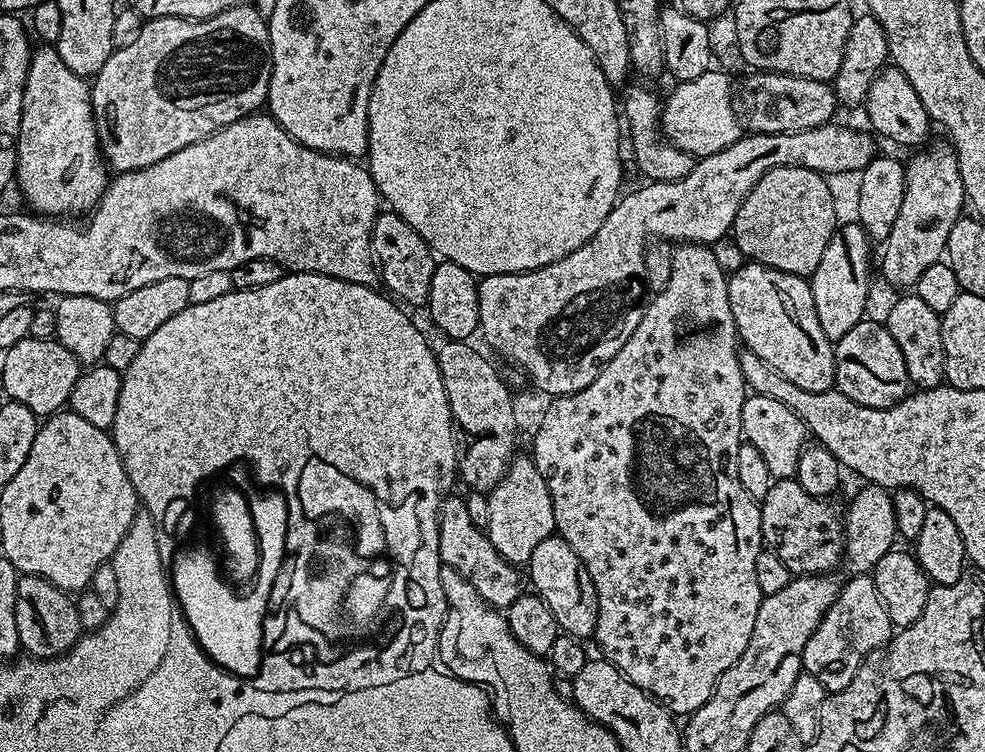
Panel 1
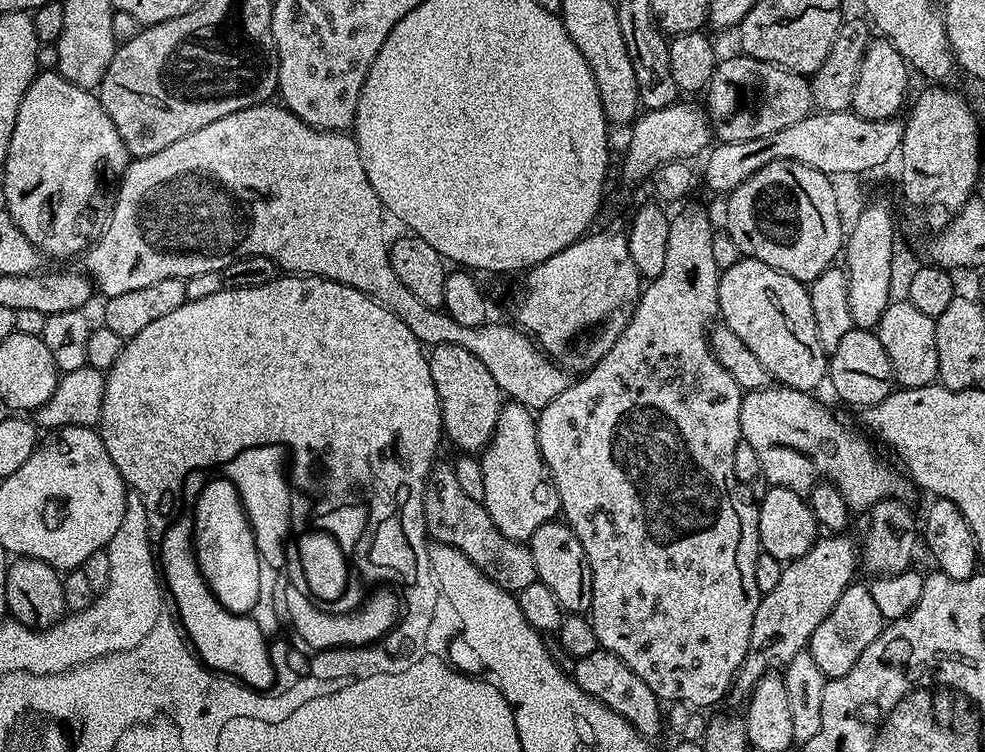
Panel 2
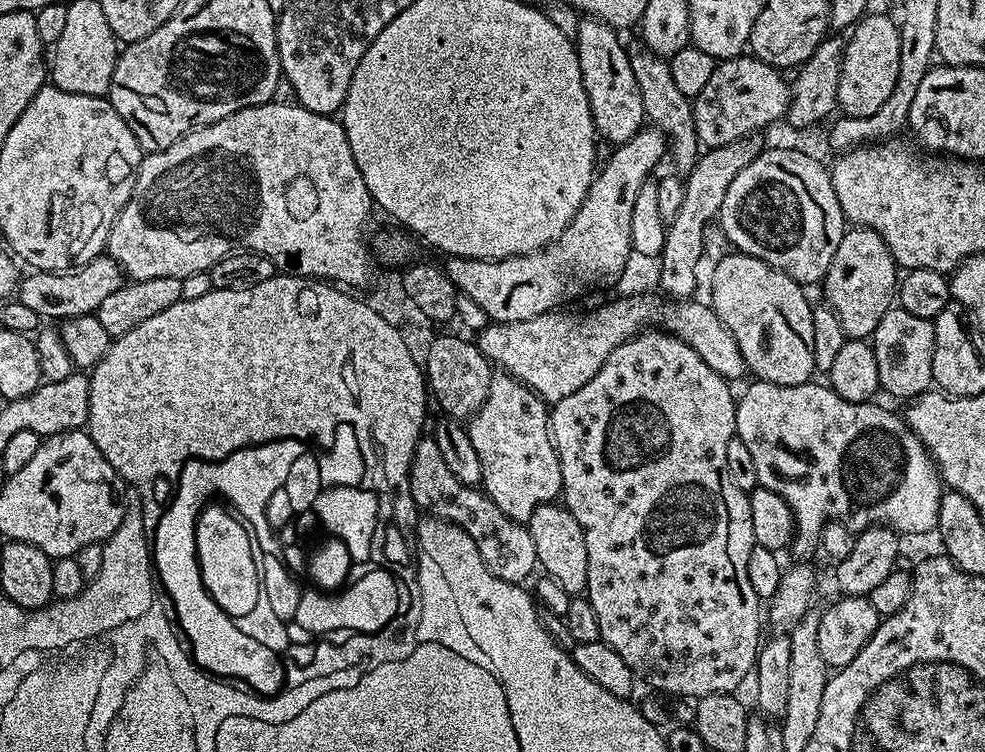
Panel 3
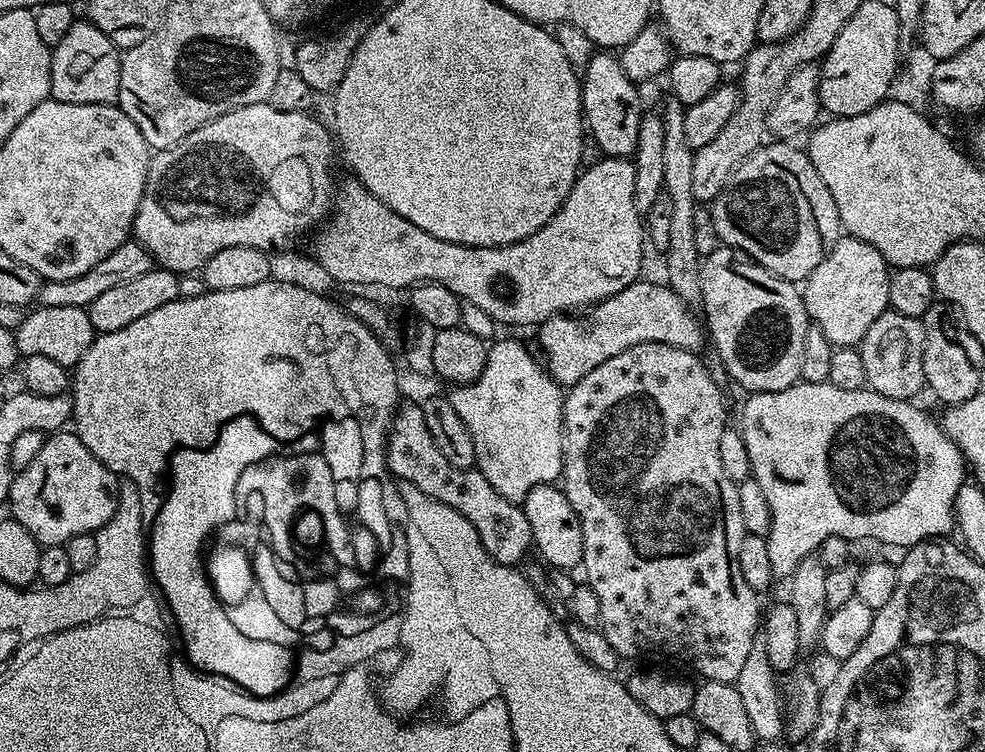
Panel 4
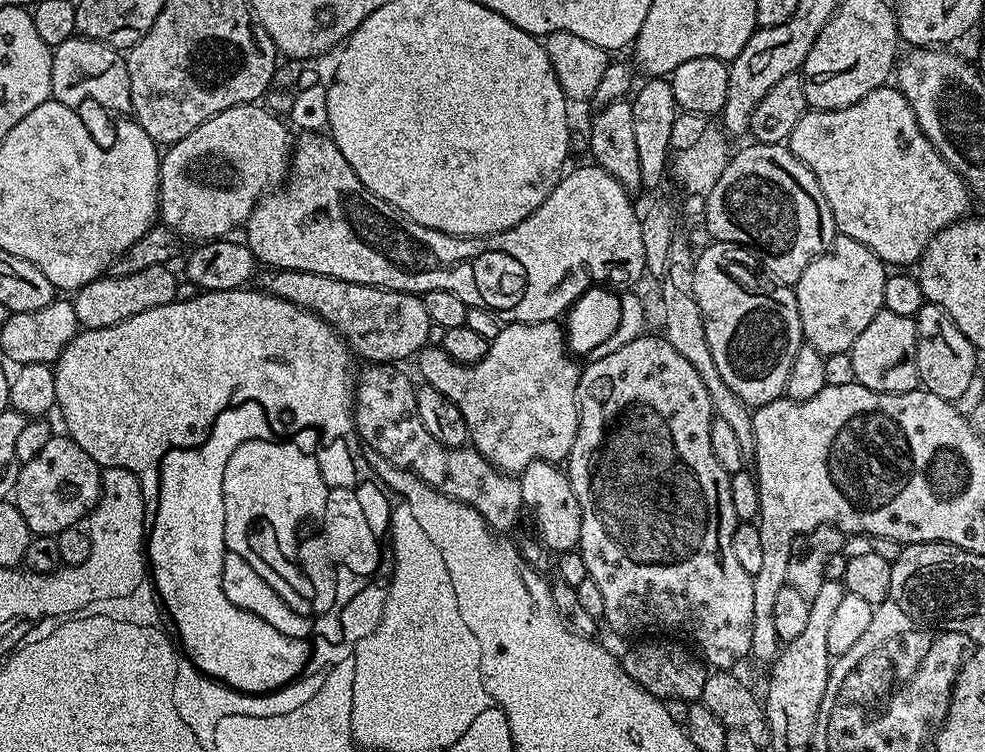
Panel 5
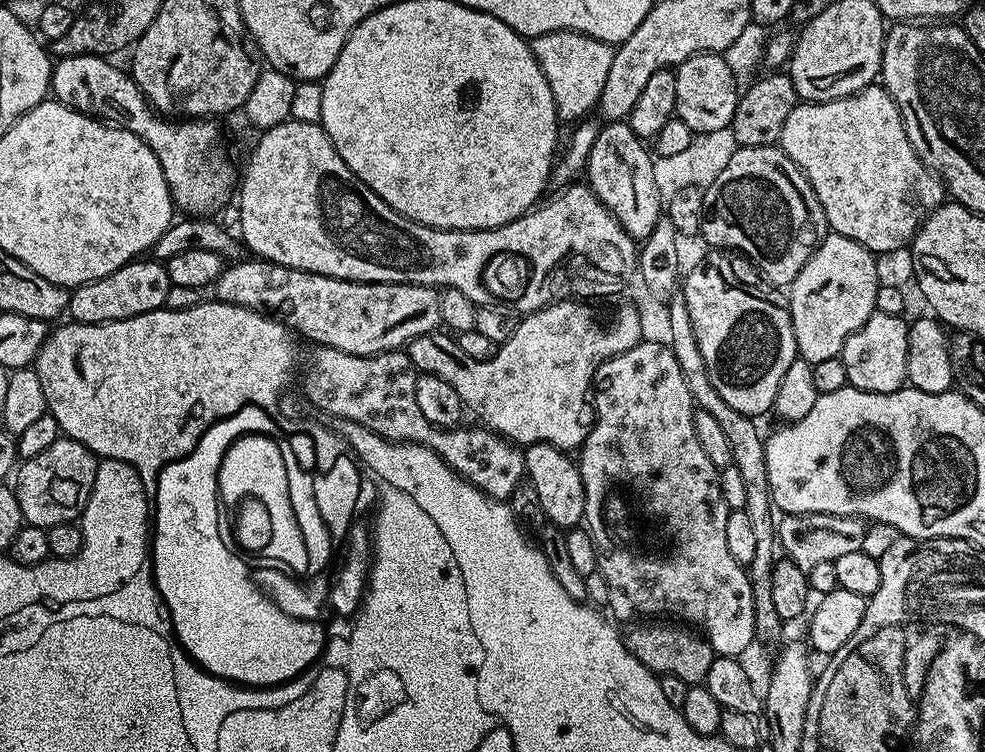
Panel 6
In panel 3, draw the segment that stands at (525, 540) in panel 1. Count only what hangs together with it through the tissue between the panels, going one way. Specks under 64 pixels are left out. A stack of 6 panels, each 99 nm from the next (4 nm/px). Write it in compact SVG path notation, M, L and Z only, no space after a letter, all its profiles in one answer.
M497 371L490 382L490 394L486 394L486 402L466 427L470 434L470 442L474 442L474 450L478 454L478 462L482 462L482 491L484 491L506 514L506 518L517 520L519 524L527 524L530 514L538 506L553 503L562 492L562 470L558 462L556 448L552 444L550 427L550 408L537 392L528 389L521 380L516 380L506 372Z

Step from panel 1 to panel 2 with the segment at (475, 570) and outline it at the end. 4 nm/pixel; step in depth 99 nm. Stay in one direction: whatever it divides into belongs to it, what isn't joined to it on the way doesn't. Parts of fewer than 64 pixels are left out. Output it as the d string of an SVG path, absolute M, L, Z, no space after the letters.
M451 463L433 464L432 473L424 483L424 526L435 543L460 550L482 574L486 574L486 578L502 585L508 592L520 593L537 581L531 547L503 536L483 504L474 502L474 498L466 498L462 486L458 486Z

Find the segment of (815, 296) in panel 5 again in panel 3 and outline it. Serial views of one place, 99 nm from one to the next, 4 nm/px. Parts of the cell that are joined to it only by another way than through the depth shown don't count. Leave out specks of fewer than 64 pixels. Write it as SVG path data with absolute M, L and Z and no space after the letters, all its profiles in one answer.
M852 226L845 231L842 242L838 242L834 262L830 262L830 270L822 281L823 288L827 307L838 314L845 337L862 340L871 337L878 322L882 322L882 314L897 299L898 265L879 234L869 228Z

